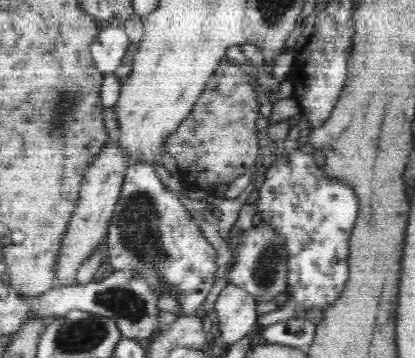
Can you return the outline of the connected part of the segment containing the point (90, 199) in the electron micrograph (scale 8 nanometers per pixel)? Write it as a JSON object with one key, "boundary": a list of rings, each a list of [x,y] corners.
{"boundary":[[[109,139],[107,146],[93,158],[85,172],[84,180],[80,189],[79,199],[73,211],[73,217],[65,229],[65,235],[61,239],[57,263],[54,266],[54,273],[57,274],[59,285],[68,286],[76,282],[77,269],[91,255],[91,251],[97,248],[104,248],[105,239],[109,229],[109,222],[119,201],[122,185],[124,184],[126,169],[129,167],[129,158],[118,149],[117,143]]]}

